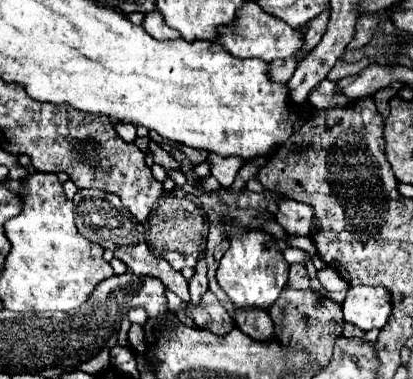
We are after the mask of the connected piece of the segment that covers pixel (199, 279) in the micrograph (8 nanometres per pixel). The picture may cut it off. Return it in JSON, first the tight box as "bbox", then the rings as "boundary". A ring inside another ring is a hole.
{"bbox":[190,251,208,303],"boundary":[[[202,251],[200,261],[198,261],[196,267],[194,267],[194,277],[190,279],[190,295],[192,295],[192,303],[198,303],[200,297],[208,291],[208,279],[206,279],[208,265],[206,265],[204,257],[206,257],[206,251]]]}

